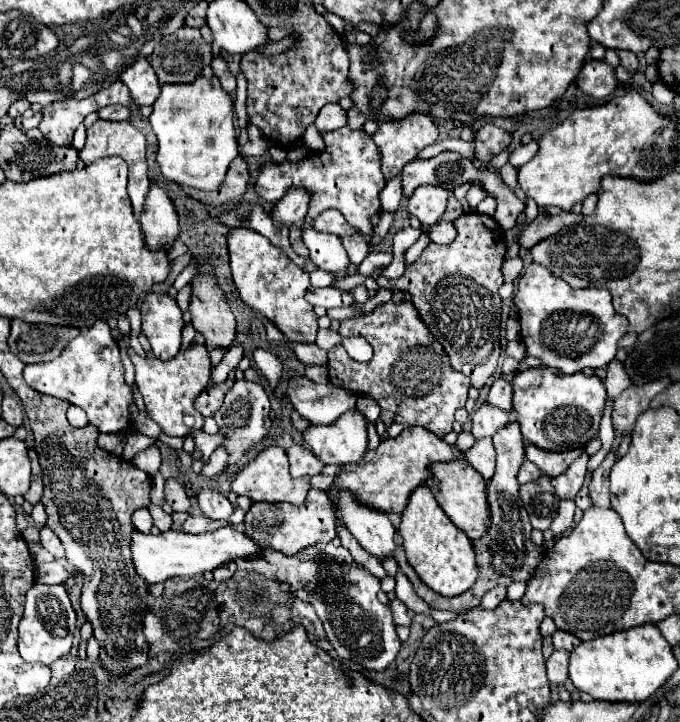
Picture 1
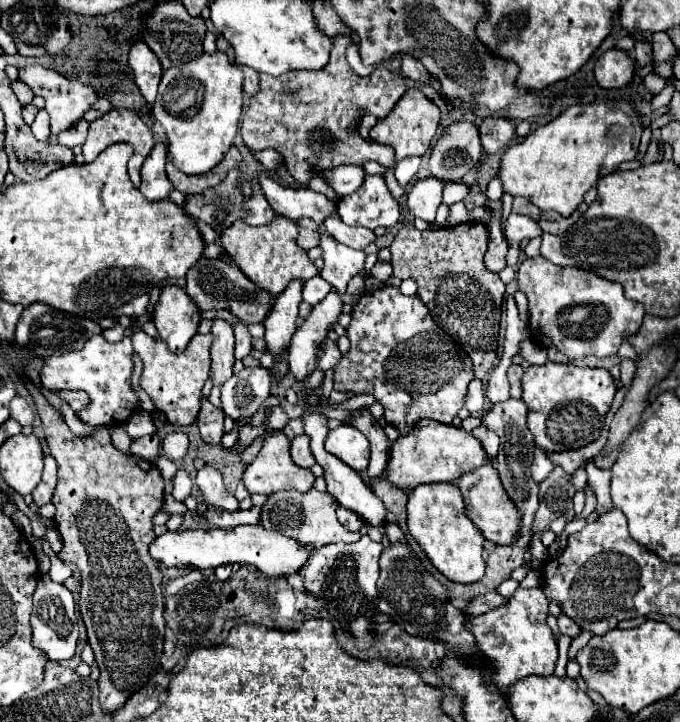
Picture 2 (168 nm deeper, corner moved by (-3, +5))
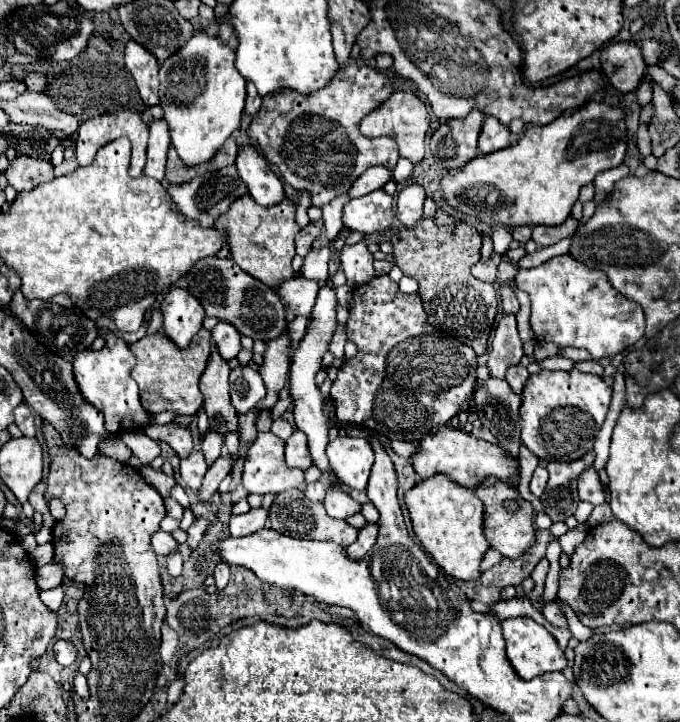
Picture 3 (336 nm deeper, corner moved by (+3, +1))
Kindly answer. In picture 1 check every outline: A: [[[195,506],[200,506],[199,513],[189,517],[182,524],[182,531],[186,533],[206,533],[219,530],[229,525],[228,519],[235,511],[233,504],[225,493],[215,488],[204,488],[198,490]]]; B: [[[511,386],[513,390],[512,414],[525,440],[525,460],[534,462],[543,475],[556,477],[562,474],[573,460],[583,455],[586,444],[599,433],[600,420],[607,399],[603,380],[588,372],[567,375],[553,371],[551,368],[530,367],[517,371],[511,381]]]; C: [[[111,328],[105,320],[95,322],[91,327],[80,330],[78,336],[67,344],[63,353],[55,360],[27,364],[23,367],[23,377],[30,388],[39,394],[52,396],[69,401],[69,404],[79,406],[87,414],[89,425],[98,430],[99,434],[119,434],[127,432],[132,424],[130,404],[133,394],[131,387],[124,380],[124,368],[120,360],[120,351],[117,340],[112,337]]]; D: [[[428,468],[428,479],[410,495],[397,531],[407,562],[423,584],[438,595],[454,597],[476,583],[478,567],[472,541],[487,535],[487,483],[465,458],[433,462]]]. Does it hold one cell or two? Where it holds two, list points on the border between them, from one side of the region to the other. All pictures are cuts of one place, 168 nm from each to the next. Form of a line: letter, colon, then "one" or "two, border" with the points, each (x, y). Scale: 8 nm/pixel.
A: two, border (198, 513), (212, 519), (227, 519)
B: two, border (525, 442), (528, 441), (545, 450), (552, 451), (565, 451), (575, 447), (582, 449)
C: one
D: two, border (423, 486), (429, 489), (433, 498), (447, 517), (471, 541)

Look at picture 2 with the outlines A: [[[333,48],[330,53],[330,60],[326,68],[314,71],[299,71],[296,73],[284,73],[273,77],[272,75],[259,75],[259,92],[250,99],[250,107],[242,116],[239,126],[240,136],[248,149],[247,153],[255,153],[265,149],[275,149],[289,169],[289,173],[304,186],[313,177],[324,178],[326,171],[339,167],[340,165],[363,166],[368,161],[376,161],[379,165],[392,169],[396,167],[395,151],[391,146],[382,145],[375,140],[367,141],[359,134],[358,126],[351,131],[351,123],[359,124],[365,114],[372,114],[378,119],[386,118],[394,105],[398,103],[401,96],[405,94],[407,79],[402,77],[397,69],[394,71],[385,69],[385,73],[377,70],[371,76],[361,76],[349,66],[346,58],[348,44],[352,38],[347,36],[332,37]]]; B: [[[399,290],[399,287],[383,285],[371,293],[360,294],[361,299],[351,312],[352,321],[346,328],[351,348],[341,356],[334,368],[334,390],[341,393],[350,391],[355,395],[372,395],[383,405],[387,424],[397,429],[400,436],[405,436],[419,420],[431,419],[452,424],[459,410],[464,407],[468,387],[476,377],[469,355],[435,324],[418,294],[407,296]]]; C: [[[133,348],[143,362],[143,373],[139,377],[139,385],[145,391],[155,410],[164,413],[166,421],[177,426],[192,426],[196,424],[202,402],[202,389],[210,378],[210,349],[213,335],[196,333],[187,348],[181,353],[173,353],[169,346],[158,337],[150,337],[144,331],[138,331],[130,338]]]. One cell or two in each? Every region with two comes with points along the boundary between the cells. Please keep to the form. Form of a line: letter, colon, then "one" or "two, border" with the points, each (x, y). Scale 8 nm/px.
A: one
B: one
C: one

